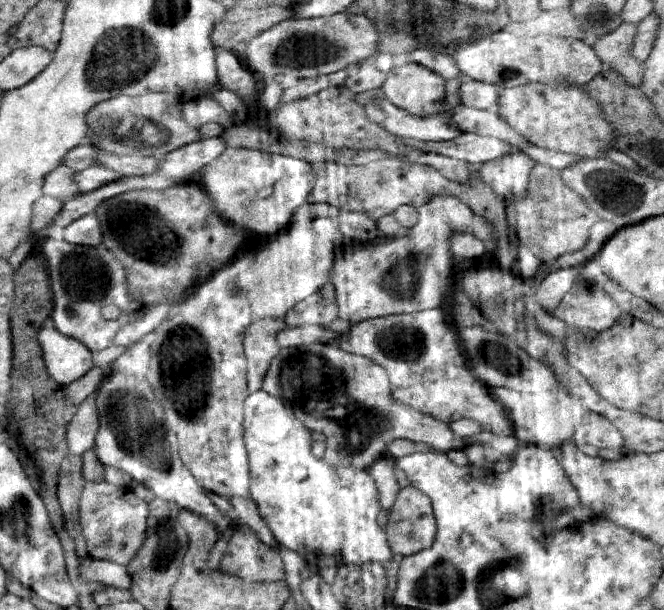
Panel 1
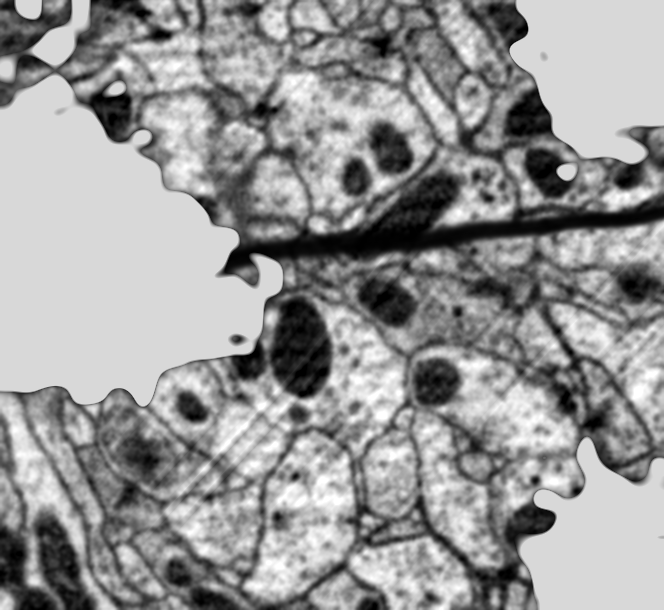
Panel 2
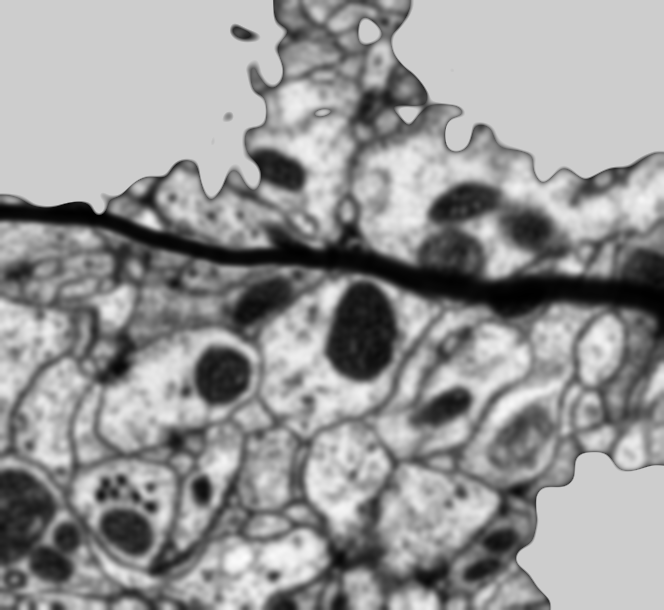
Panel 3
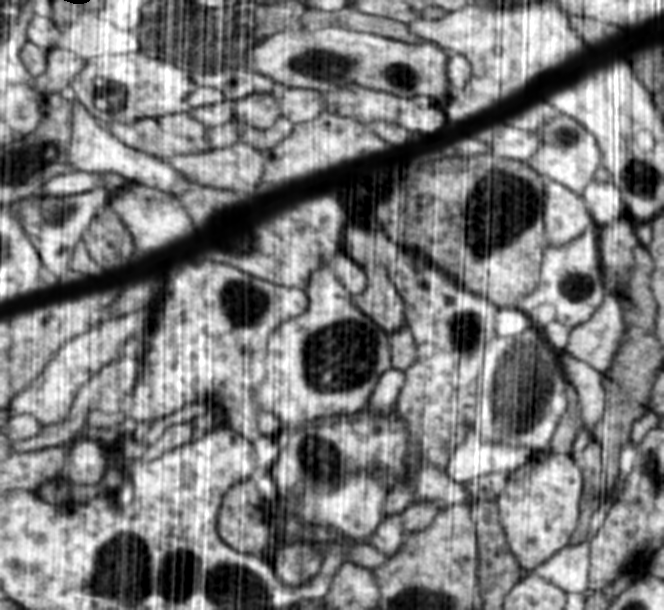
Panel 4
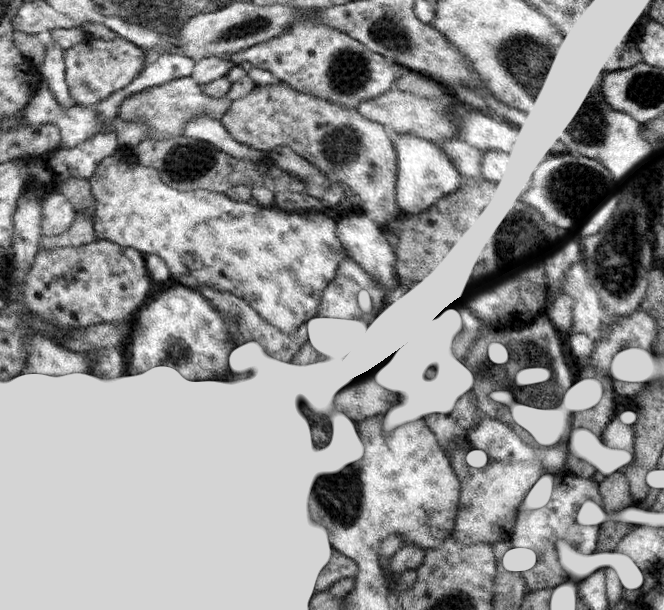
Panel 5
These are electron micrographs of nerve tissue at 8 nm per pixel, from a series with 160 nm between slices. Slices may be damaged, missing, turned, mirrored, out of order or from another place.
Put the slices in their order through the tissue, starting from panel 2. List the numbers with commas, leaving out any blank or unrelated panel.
2, 3, 1, 4, 5

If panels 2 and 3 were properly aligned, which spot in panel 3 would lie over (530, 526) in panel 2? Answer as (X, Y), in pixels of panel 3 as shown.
(132, 530)

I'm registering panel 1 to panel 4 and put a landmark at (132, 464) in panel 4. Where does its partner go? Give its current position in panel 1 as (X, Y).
(525, 477)

